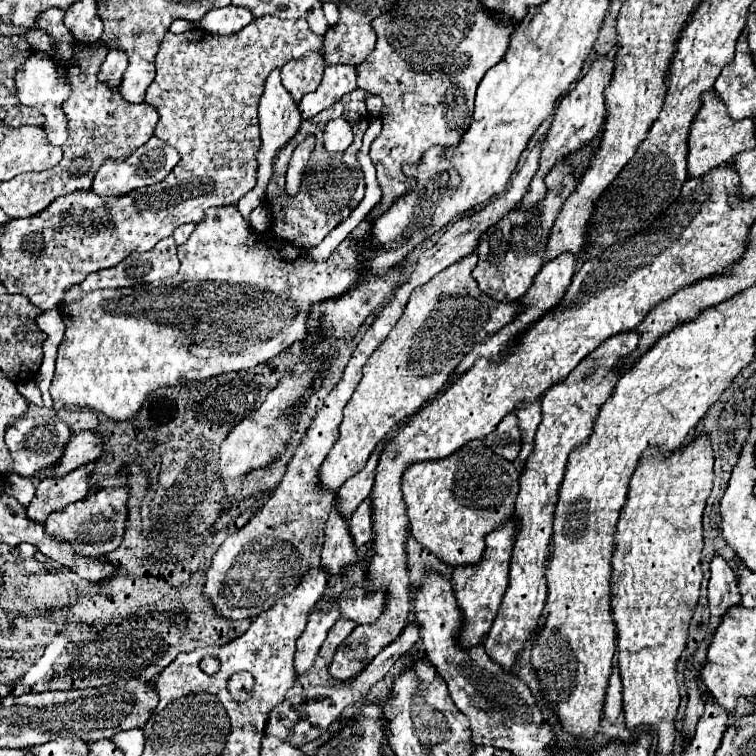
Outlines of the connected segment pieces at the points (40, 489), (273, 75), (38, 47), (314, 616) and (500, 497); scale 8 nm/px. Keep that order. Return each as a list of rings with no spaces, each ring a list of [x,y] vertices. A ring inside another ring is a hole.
[[[79,467],[63,477],[49,477],[47,481],[39,481],[33,501],[25,507],[27,517],[43,525],[53,511],[61,511],[67,505],[87,497],[89,493],[87,477],[89,477],[87,469]]]
[[[273,69],[265,81],[265,89],[263,89],[263,95],[259,99],[259,127],[261,127],[261,149],[259,149],[259,155],[257,155],[257,161],[259,161],[259,171],[257,171],[257,187],[253,187],[245,197],[239,199],[237,203],[237,209],[239,213],[243,215],[243,219],[249,223],[249,215],[255,207],[261,205],[263,197],[265,197],[265,187],[273,175],[271,171],[271,163],[273,163],[273,157],[275,153],[287,145],[287,141],[297,133],[299,129],[299,123],[301,123],[301,115],[299,115],[299,109],[291,97],[291,93],[283,87],[281,83],[281,69]]]
[[[27,29],[25,33],[21,33],[25,39],[27,39],[27,43],[31,45],[31,49],[33,51],[43,51],[43,53],[51,53],[51,47],[53,47],[53,43],[55,40],[51,39],[45,31],[41,31],[41,29]]]
[[[319,605],[319,609],[321,611],[315,609],[309,615],[309,623],[297,641],[297,653],[295,653],[295,673],[297,675],[305,675],[311,669],[311,665],[317,657],[317,651],[327,637],[327,631],[333,627],[333,623],[339,617],[339,613],[335,613],[335,609],[325,611],[323,605]]]
[[[469,441],[443,461],[425,461],[411,465],[403,475],[403,499],[407,503],[407,517],[411,535],[425,545],[445,565],[475,565],[485,551],[485,535],[511,519],[515,497],[519,491],[519,469],[513,463],[491,453],[483,441]]]

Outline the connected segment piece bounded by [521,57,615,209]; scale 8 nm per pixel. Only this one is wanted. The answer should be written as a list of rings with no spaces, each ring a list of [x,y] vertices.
[[[599,57],[591,63],[587,75],[583,79],[577,81],[575,89],[569,91],[569,95],[565,95],[559,103],[559,109],[555,113],[555,119],[547,131],[547,145],[543,149],[543,159],[539,159],[539,169],[531,181],[531,187],[527,191],[527,195],[523,197],[521,205],[523,209],[531,209],[535,207],[547,193],[545,189],[545,175],[549,173],[549,169],[553,169],[553,165],[567,157],[569,153],[573,153],[575,149],[579,149],[581,145],[589,143],[593,137],[597,137],[597,133],[601,131],[603,127],[603,121],[605,121],[605,89],[609,87],[611,83],[611,77],[613,77],[613,67],[615,67],[615,61],[607,59],[607,57]]]

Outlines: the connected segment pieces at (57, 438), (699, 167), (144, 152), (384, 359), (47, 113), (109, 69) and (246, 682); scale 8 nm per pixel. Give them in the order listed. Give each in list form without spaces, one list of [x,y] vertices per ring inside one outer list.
[[[23,417],[13,423],[5,433],[5,443],[15,461],[15,473],[21,477],[29,477],[47,465],[55,465],[59,461],[59,453],[63,453],[63,445],[69,441],[69,427],[57,417]]]
[[[705,91],[701,95],[703,105],[699,113],[695,115],[691,129],[689,129],[689,153],[687,153],[687,173],[689,177],[699,177],[705,175],[709,169],[719,167],[721,163],[727,163],[733,159],[737,153],[747,151],[755,145],[755,125],[753,119],[741,119],[733,121],[727,109],[723,109],[723,103],[719,97],[715,97],[715,91]]]
[[[151,137],[145,145],[135,149],[129,157],[119,159],[119,161],[117,159],[103,161],[99,171],[95,173],[93,189],[97,189],[99,195],[123,195],[123,193],[129,193],[131,189],[159,183],[177,165],[177,161],[179,161],[179,153],[173,147],[169,147],[165,141],[161,141],[157,137]]]
[[[471,253],[463,257],[463,261],[441,271],[425,287],[413,291],[401,319],[365,363],[363,377],[351,401],[345,405],[339,439],[317,473],[321,489],[335,491],[349,477],[357,475],[377,443],[381,443],[407,415],[415,413],[427,397],[439,393],[477,343],[495,335],[519,315],[521,309],[517,301],[501,303],[479,289],[477,281],[471,277],[475,261],[477,257]]]
[[[47,55],[29,57],[17,71],[15,71],[15,97],[25,107],[37,109],[45,117],[43,131],[47,135],[47,143],[51,145],[63,145],[67,141],[67,119],[61,111],[61,103],[69,97],[69,85],[59,77],[57,67],[51,63]]]
[[[111,47],[107,53],[107,59],[101,65],[99,79],[107,81],[111,87],[119,87],[125,69],[127,69],[127,53],[119,47]]]
[[[237,673],[237,675],[233,675],[233,677],[229,679],[227,689],[229,689],[229,693],[231,693],[231,697],[233,697],[235,701],[245,703],[245,701],[251,697],[253,685],[255,685],[255,683],[253,683],[253,677],[251,677],[249,673]]]

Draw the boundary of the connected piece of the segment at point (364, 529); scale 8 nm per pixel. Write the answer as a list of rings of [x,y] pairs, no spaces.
[[[365,499],[357,511],[349,519],[349,533],[353,537],[353,543],[357,547],[363,547],[365,543],[371,541],[371,507],[369,499]]]

